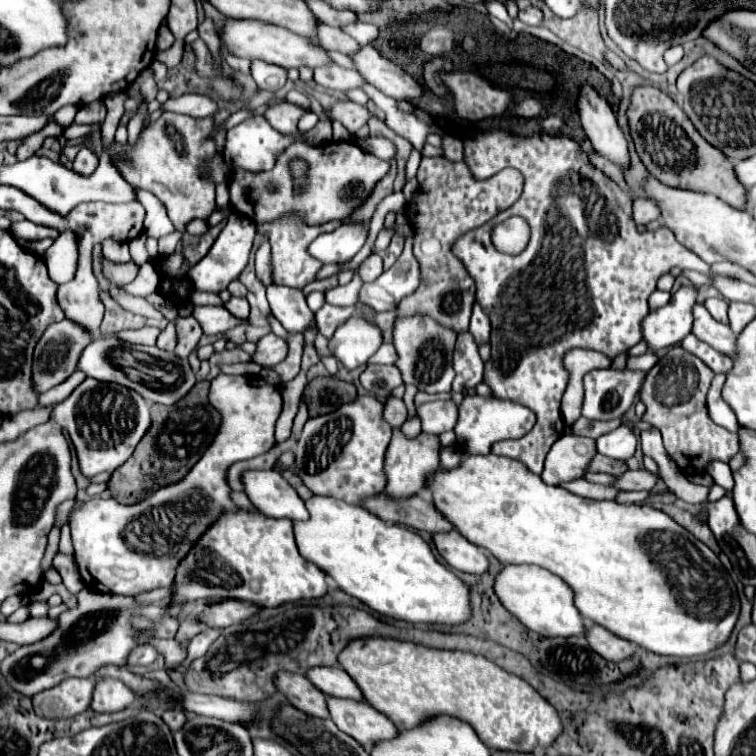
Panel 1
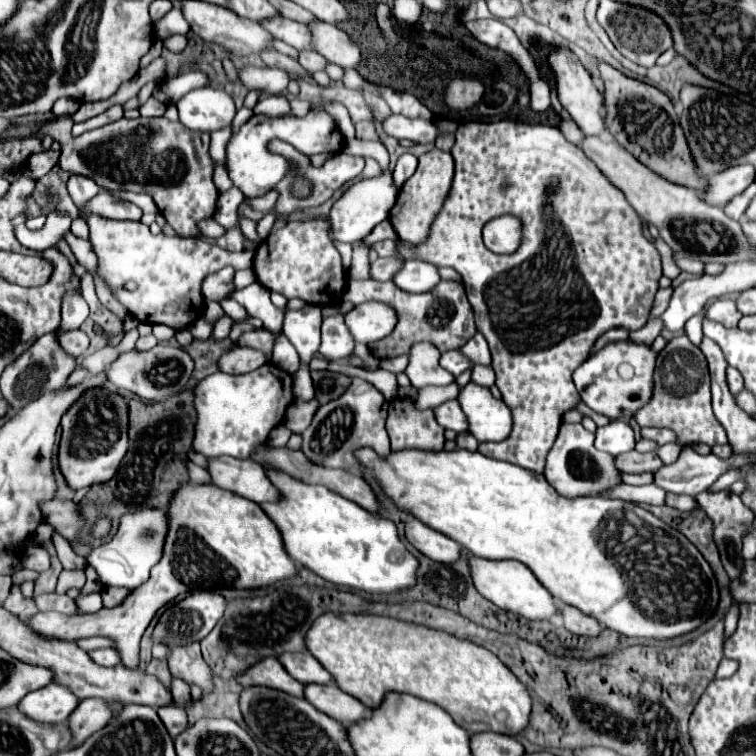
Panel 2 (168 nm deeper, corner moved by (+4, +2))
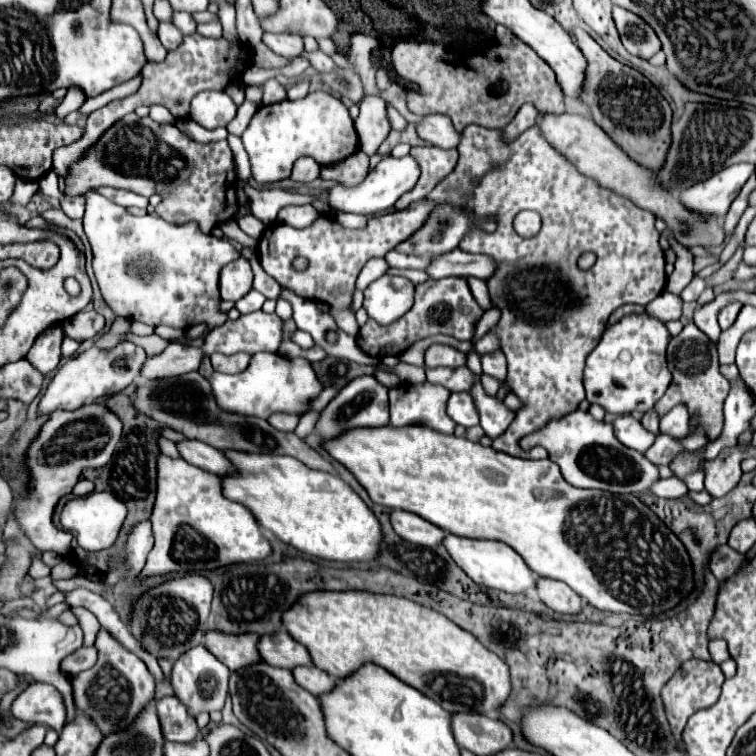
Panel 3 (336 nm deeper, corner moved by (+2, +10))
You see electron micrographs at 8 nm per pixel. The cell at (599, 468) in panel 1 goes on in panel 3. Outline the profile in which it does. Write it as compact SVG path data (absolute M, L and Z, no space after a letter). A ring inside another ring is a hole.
M658 435L654 445L650 449L646 449L644 457L648 457L648 461L652 461L654 465L668 465L680 451L684 451L684 447L672 439L670 435Z

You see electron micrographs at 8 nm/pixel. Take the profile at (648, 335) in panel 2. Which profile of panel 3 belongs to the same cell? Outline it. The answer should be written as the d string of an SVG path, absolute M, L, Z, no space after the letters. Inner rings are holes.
M664 291L660 295L660 299L654 299L652 303L648 303L646 313L650 317L666 323L666 321L672 321L672 319L680 317L680 313L682 313L682 301L680 301L678 295L672 295L672 293Z

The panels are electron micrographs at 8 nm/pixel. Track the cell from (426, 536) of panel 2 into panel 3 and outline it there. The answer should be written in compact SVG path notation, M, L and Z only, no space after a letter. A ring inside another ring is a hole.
M392 511L390 513L390 523L394 527L394 531L404 539L410 541L412 545L420 545L420 547L432 547L432 545L442 545L446 533L428 523L426 519L412 515L408 511Z

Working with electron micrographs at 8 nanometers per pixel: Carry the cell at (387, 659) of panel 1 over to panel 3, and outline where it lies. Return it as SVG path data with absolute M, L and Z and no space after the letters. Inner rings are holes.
M316 591L300 597L300 601L284 613L284 627L302 643L312 657L312 663L332 675L334 679L346 679L354 675L362 665L374 663L384 667L400 681L422 691L426 697L440 703L450 713L488 713L498 711L512 693L510 669L490 649L484 649L472 633L454 625L442 613L422 607L404 597L374 595L366 591Z

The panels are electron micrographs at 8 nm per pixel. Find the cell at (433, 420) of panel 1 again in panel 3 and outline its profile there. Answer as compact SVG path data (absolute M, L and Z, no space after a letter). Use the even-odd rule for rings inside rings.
M452 393L448 399L448 417L454 419L462 427L478 425L478 413L474 401L468 393Z

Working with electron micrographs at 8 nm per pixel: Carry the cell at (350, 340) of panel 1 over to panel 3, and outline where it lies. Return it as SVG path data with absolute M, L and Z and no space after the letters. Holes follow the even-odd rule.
M380 277L364 291L364 309L370 319L390 325L414 303L414 285L404 277Z

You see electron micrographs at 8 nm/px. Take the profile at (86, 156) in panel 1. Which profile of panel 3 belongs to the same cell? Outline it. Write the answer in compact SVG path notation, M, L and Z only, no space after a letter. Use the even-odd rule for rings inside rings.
M94 189L84 193L86 197L86 213L84 213L84 233L90 241L94 261L92 269L100 287L100 293L108 307L122 317L132 321L142 321L146 325L170 325L176 329L190 329L198 323L208 323L208 327L220 327L226 321L226 313L218 311L220 293L218 293L218 275L220 269L236 261L240 251L230 245L226 239L218 239L214 235L204 235L194 221L184 225L174 225L158 215L136 217L128 213L124 207L108 201Z

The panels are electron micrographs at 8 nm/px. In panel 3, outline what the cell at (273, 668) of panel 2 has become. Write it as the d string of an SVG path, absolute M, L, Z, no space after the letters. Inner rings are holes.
M206 631L204 635L204 645L230 669L238 671L246 665L256 665L262 663L264 659L260 657L258 651L258 635L256 633L246 633L246 635L224 635L218 631Z

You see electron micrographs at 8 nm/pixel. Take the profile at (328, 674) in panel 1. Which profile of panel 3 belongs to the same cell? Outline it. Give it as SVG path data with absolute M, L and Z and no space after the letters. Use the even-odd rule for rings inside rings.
M278 631L274 635L260 637L260 655L272 667L294 669L300 665L312 665L308 649L294 641L288 631Z

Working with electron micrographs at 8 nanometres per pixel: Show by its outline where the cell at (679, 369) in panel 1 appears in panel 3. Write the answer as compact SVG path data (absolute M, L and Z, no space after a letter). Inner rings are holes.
M688 323L684 325L678 337L670 339L666 359L668 359L668 369L672 373L672 383L668 391L664 393L664 397L658 401L658 405L654 407L654 411L658 413L658 417L664 417L674 405L682 403L688 407L690 417L698 421L698 427L706 431L708 441L714 441L716 437L720 437L722 427L724 427L722 405L730 389L728 379L724 379L724 375L718 369L716 345L694 323Z

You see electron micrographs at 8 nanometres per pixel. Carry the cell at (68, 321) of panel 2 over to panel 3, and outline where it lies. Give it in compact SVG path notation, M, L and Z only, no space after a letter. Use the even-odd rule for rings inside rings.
M62 323L50 325L32 345L32 349L28 351L28 361L32 361L32 365L42 371L42 373L50 373L58 367L62 355L60 355L60 345L64 339L64 331L62 331Z

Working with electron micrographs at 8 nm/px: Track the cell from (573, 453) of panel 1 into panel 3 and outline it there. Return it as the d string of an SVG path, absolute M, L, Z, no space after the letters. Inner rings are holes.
M574 411L562 419L552 419L544 429L523 437L519 445L529 450L535 445L542 445L550 453L550 461L554 461L562 477L582 489L602 489L618 495L640 493L646 491L654 481L658 481L658 467L652 465L640 451L624 447L612 431L612 425L606 421L596 421L590 413Z

